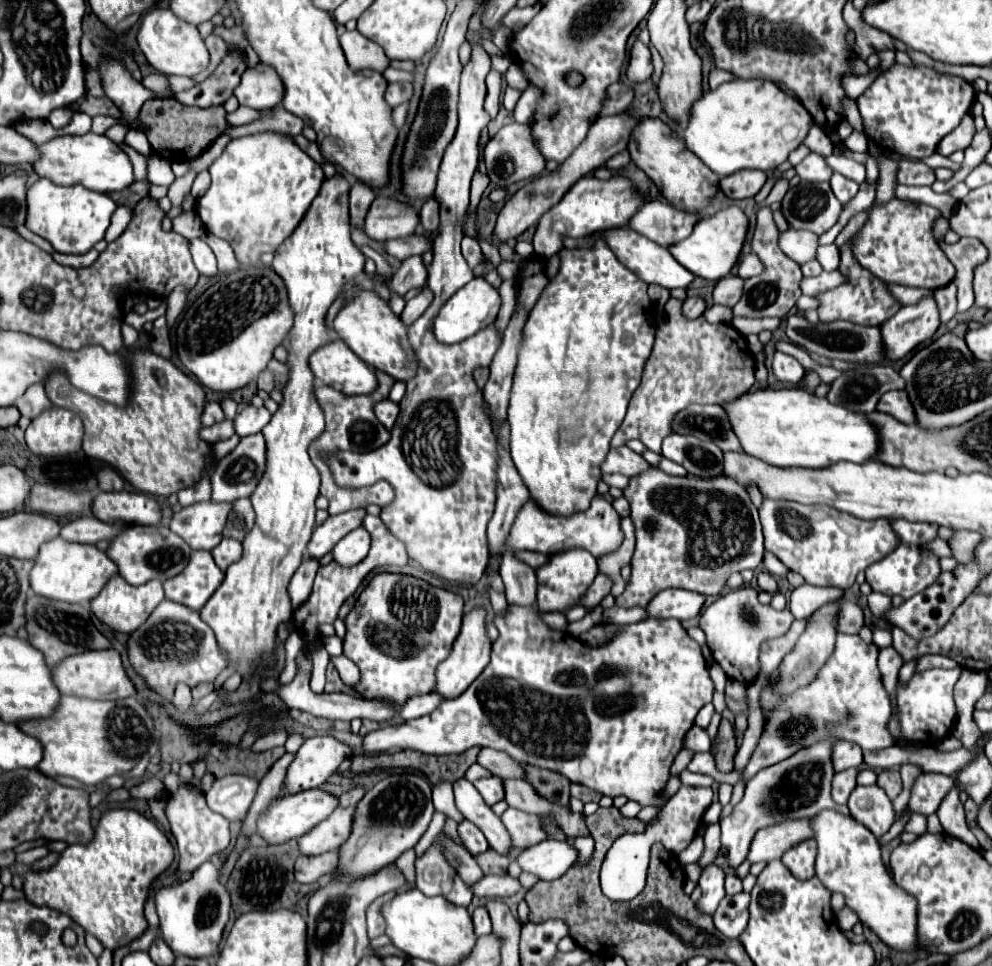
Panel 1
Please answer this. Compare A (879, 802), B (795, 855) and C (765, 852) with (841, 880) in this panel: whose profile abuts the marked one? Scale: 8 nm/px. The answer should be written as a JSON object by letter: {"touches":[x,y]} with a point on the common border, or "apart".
{"A":{"touches":[865,826]},"B":{"touches":[816,856]},"C":{"touches":[812,828]}}

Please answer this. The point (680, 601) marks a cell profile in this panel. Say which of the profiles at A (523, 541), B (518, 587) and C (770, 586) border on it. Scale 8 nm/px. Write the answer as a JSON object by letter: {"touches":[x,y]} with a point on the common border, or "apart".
{"A":"apart","B":"apart","C":"apart"}

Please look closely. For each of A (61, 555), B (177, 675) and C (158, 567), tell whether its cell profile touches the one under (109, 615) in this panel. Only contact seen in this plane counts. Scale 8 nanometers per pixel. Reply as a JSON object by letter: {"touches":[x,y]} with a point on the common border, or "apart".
{"A":{"touches":[102,588]},"B":{"touches":[148,617]},"C":{"touches":[141,583]}}

